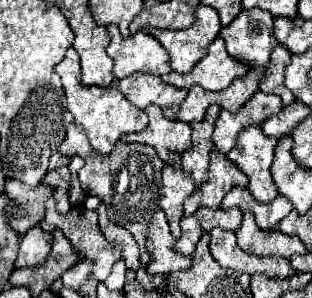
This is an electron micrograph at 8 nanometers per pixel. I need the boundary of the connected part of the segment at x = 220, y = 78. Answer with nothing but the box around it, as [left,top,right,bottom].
[162,36,248,90]

